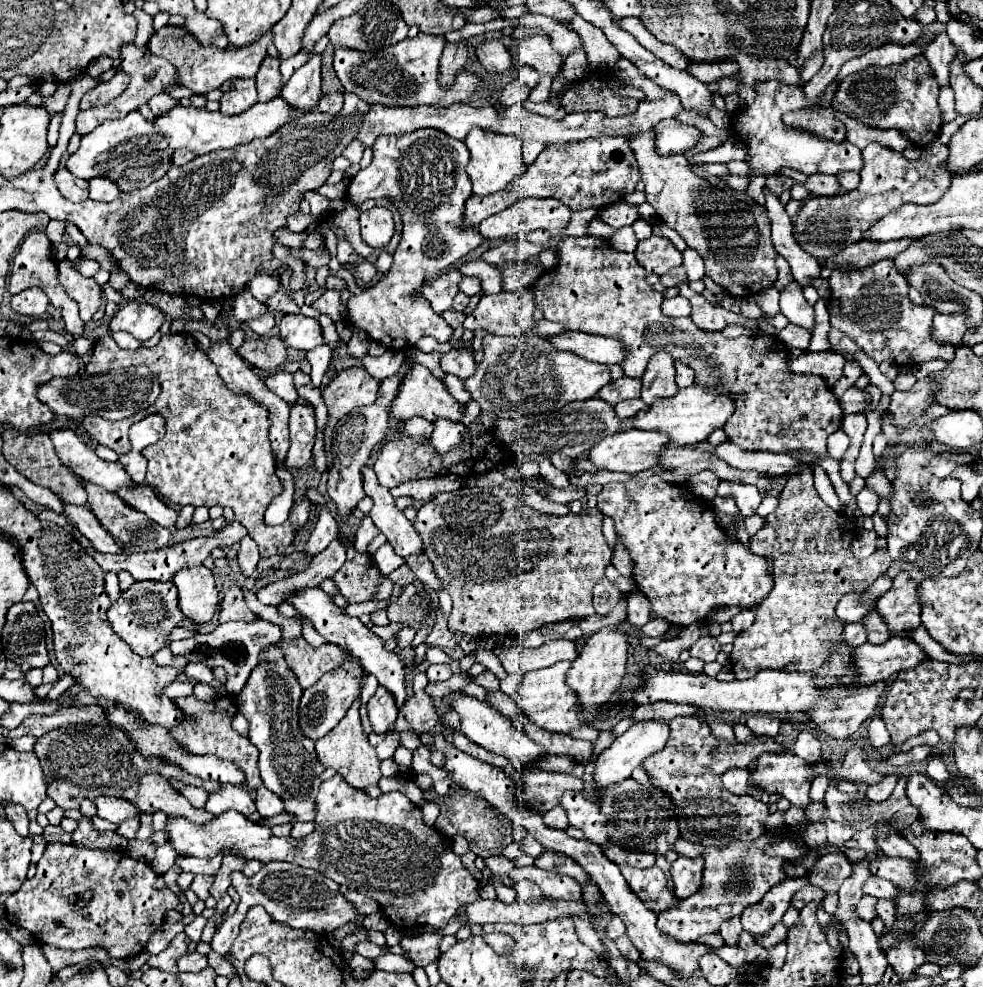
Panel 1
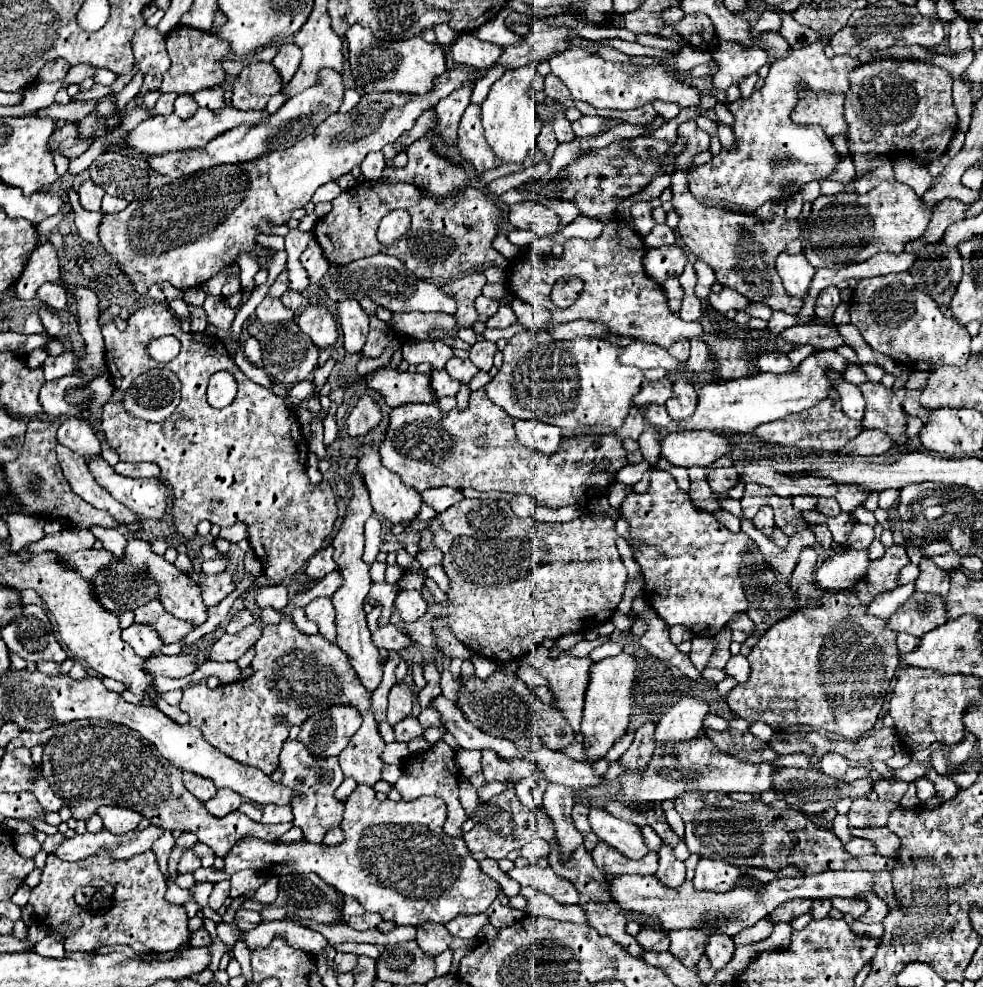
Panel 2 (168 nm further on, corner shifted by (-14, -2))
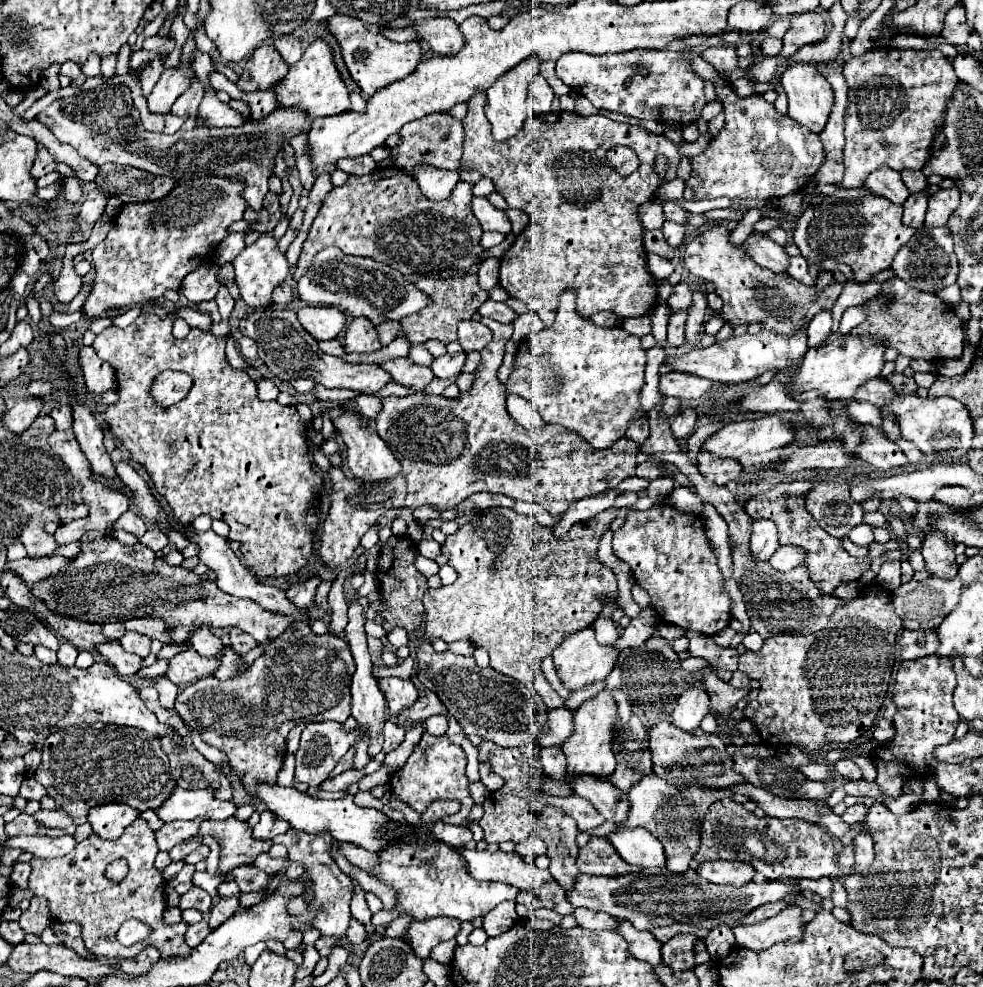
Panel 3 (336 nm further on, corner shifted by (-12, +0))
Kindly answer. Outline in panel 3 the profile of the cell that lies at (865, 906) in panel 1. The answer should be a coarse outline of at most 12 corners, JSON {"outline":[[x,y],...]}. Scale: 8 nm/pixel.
{"outline":[[841,883],[833,885],[831,901],[835,907],[847,907],[847,891]]}

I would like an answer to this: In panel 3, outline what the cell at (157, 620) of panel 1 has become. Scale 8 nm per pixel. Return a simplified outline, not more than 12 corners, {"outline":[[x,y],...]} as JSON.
{"outline":[[133,631],[119,639],[121,647],[145,659],[151,639]]}

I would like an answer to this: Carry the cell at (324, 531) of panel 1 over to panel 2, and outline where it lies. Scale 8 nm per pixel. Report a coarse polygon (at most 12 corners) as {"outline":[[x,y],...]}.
{"outline":[[333,545],[315,553],[305,567],[309,579],[335,569]]}

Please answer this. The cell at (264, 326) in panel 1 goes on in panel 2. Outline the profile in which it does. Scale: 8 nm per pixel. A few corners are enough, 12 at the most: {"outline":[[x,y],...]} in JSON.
{"outline":[[263,299],[255,309],[259,323],[291,321],[295,313],[279,299]]}

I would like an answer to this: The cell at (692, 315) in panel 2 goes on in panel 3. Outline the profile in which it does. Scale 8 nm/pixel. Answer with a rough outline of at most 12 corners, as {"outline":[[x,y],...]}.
{"outline":[[687,283],[673,285],[667,299],[673,311],[691,305],[691,289]]}

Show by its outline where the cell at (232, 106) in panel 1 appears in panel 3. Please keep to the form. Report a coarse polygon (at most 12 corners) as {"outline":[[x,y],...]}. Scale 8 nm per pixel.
{"outline":[[273,43],[247,59],[237,81],[241,91],[267,91],[289,65]]}

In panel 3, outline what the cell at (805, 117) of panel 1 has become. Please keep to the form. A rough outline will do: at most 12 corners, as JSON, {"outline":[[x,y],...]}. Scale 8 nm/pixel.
{"outline":[[793,63],[781,85],[789,117],[821,133],[833,107],[829,81]]}

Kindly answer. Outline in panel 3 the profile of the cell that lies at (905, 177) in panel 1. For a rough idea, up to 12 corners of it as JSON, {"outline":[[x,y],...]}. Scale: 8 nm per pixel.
{"outline":[[867,195],[815,209],[809,245],[857,283],[891,267],[915,229]]}

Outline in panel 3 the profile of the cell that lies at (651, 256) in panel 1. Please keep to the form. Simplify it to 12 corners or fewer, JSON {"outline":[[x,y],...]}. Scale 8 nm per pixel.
{"outline":[[647,253],[647,267],[655,279],[667,279],[673,265]]}

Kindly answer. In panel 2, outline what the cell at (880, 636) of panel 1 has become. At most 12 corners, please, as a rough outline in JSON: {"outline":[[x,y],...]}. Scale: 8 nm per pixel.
{"outline":[[897,633],[899,653],[909,653],[919,645],[919,637]]}

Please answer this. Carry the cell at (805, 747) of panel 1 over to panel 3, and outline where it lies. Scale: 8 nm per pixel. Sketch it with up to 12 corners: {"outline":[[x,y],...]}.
{"outline":[[851,759],[835,763],[835,771],[851,781],[863,779],[861,769]]}

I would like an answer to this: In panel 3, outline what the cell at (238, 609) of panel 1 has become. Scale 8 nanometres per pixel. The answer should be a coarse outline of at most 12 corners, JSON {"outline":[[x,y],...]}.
{"outline":[[237,627],[229,629],[229,641],[237,653],[257,647],[251,635]]}

